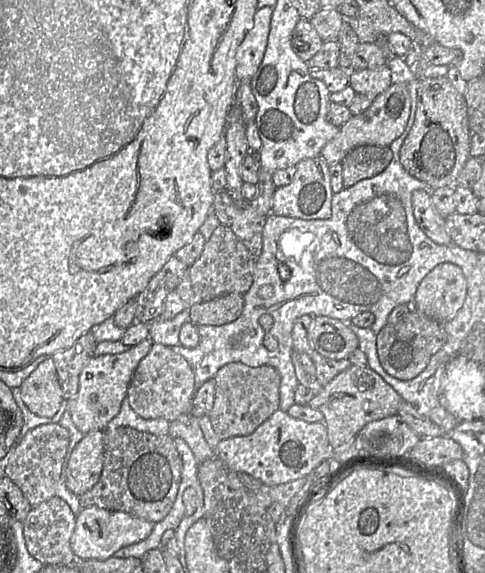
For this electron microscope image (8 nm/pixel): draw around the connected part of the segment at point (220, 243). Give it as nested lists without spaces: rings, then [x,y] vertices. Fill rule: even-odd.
[[[220,223],[206,240],[199,258],[191,266],[187,267],[173,255],[150,279],[146,288],[135,298],[135,321],[149,324],[159,318],[163,312],[166,296],[174,290],[185,304],[185,309],[224,294],[244,295],[253,283],[255,264],[256,258],[242,241],[229,227]]]

